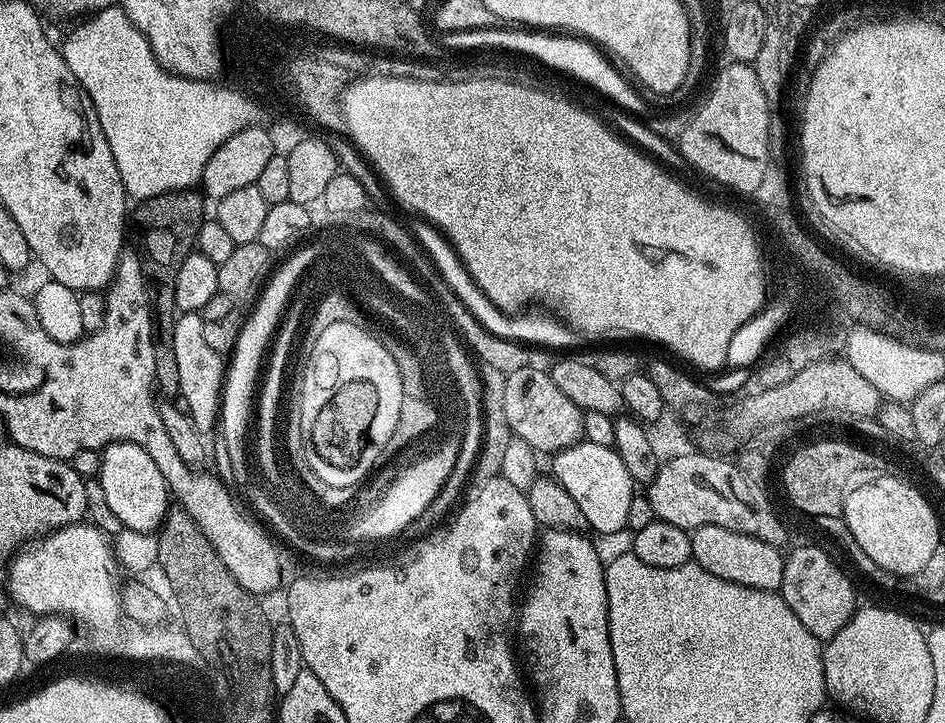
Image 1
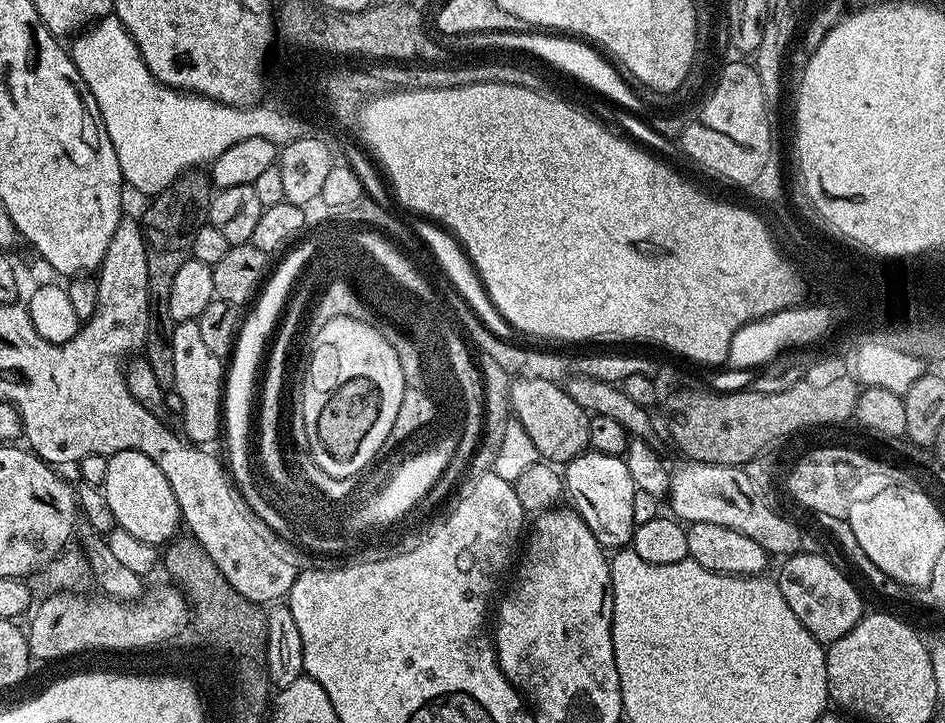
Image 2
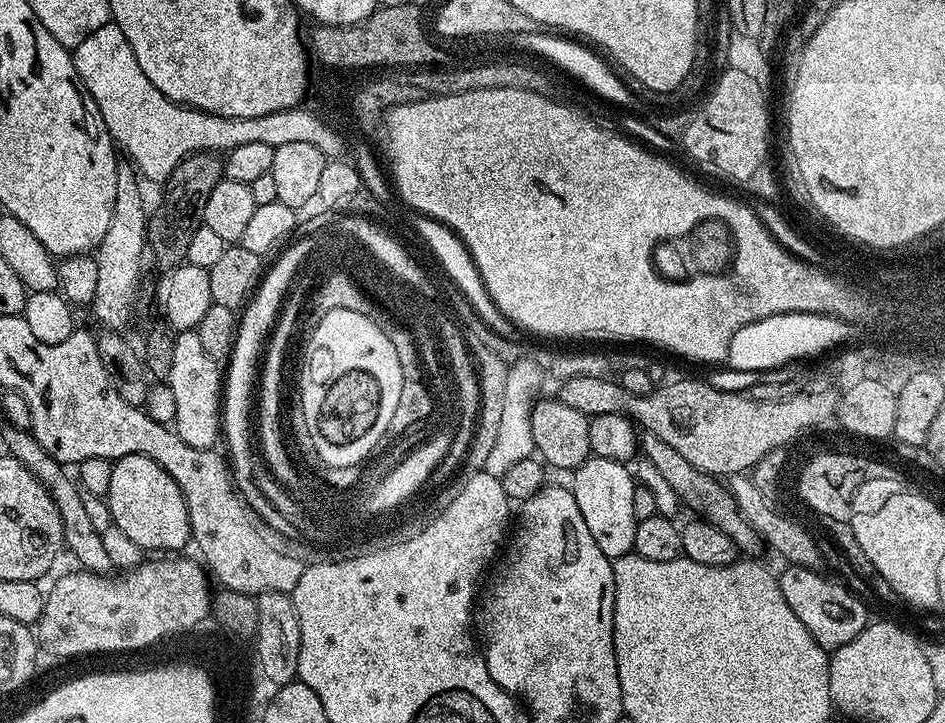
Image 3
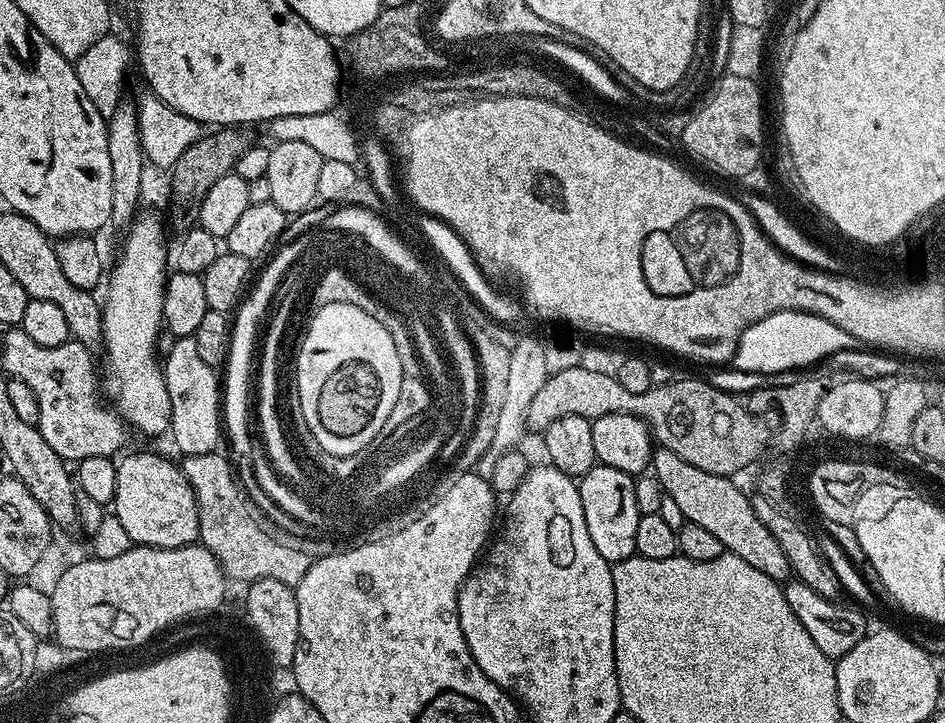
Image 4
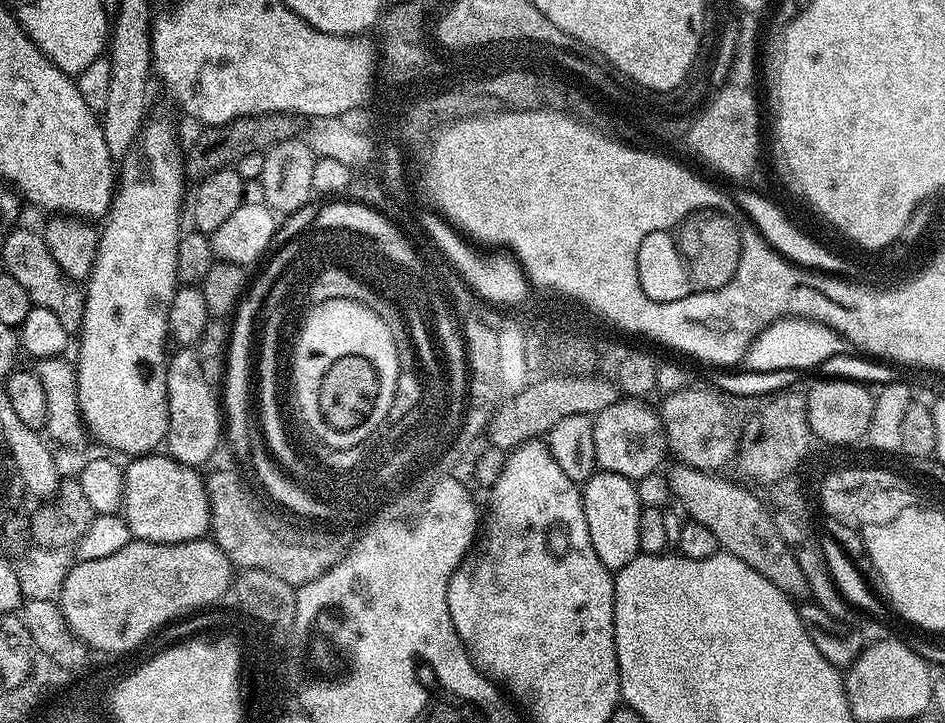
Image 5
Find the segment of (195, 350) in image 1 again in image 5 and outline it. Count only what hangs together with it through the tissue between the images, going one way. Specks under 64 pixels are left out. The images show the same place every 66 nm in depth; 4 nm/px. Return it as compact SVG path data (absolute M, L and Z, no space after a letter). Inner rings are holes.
M180 346L177 352L166 360L166 394L168 395L168 434L166 452L180 464L201 466L222 444L222 408L218 403L213 385L202 378L201 367L195 351L188 346Z

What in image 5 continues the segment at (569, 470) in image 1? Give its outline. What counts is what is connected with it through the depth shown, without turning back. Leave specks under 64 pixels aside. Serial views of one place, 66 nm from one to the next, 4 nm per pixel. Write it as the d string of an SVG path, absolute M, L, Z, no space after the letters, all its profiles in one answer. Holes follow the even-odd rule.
M597 470L582 485L582 499L586 526L590 530L590 542L602 566L610 570L619 570L622 566L629 564L640 552L638 522L642 509L638 502L635 483L622 478L622 474L610 474Z

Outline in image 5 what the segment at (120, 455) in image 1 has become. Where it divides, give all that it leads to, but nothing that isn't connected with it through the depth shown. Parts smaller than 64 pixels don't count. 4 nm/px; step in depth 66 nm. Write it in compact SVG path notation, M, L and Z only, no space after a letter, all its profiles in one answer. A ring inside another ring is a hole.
M145 454L127 461L128 466L123 469L124 477L124 499L122 503L122 515L125 522L128 524L128 529L132 532L133 537L138 540L145 540L146 542L154 542L155 544L177 544L178 542L190 542L191 540L199 540L209 535L210 529L208 523L210 522L210 506L206 498L206 488L204 486L205 477L199 476L197 469L191 464L180 464L172 459L167 454Z

